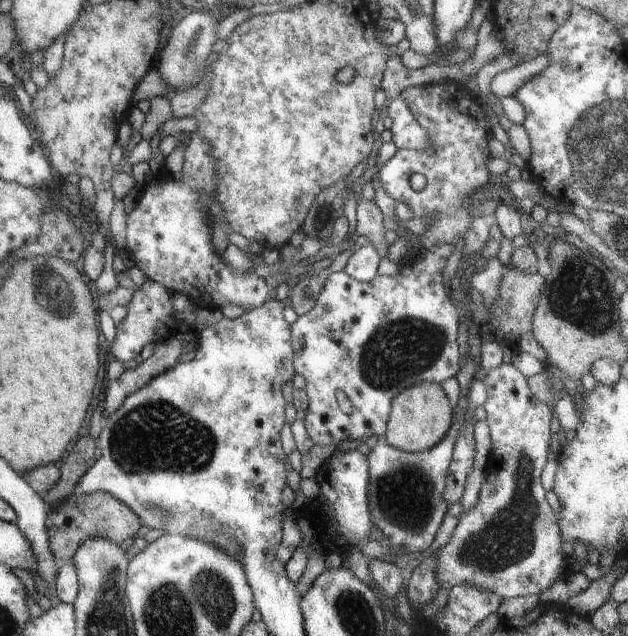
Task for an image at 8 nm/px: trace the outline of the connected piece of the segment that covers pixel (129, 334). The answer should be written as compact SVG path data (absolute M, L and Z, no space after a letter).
M149 279L133 291L131 300L126 306L127 314L121 320L119 326L116 326L115 338L109 345L110 352L115 360L125 362L134 359L145 344L149 344L149 342L155 344L165 338L165 321L171 322L171 316L174 315L170 295L166 288Z

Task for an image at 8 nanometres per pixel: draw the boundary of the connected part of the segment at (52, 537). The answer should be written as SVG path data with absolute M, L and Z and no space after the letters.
M103 491L81 495L71 493L62 502L63 504L48 511L47 522L45 522L50 551L57 560L61 560L61 563L71 561L78 544L86 538L107 537L109 540L121 543L140 526L140 519L126 504Z

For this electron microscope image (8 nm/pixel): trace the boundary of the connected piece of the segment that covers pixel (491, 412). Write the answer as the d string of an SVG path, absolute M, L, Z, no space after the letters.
M502 363L486 370L481 381L484 384L486 399L482 404L486 412L491 448L486 471L477 502L473 508L464 512L451 532L448 543L436 550L436 581L439 588L465 584L492 592L502 599L523 595L538 595L555 581L566 576L566 557L561 550L560 530L556 518L545 501L539 475L547 458L549 444L549 404L538 401L526 383L526 378L511 363Z

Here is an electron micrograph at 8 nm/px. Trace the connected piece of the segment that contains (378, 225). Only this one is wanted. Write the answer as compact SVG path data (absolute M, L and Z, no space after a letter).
M361 197L356 203L355 230L366 237L377 250L381 258L387 256L388 245L385 244L383 234L386 230L382 226L382 217L379 207L374 201L368 201Z

